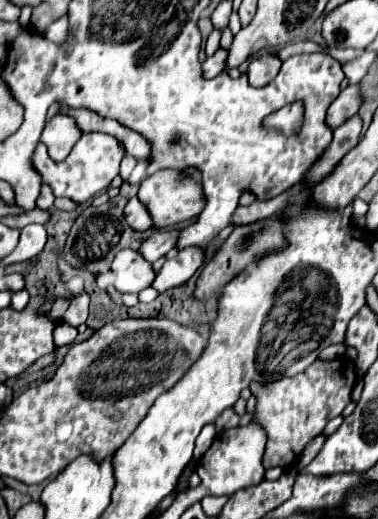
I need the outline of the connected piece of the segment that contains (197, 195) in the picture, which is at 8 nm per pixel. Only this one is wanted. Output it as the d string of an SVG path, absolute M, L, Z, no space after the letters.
M160 169L158 173L148 175L140 183L138 199L148 207L150 215L154 219L154 227L174 227L174 225L178 225L190 217L200 215L204 205L206 205L200 183L196 183L194 179L182 177L182 173L178 173L174 169Z

